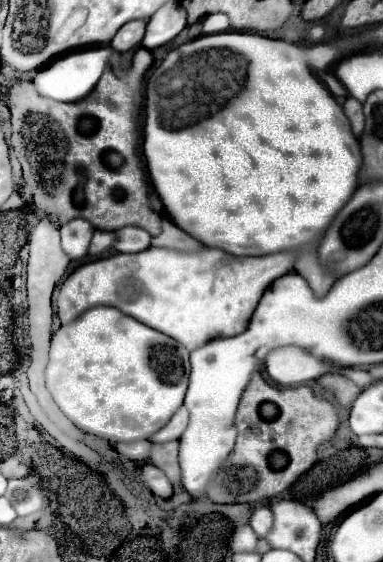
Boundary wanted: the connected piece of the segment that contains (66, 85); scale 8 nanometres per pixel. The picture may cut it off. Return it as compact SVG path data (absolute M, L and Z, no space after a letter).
M91 47L91 49L71 51L63 57L59 57L59 59L55 59L49 67L41 69L35 75L33 83L39 91L39 95L43 95L43 97L49 97L49 99L55 99L55 101L67 101L67 103L79 101L95 87L95 83L103 75L105 67L109 65L111 55L113 55L111 47Z

